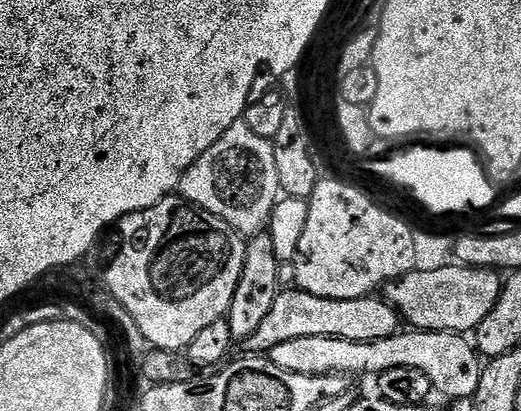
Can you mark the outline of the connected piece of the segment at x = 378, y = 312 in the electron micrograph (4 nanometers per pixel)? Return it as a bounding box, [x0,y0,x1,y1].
[246,290,401,354]

